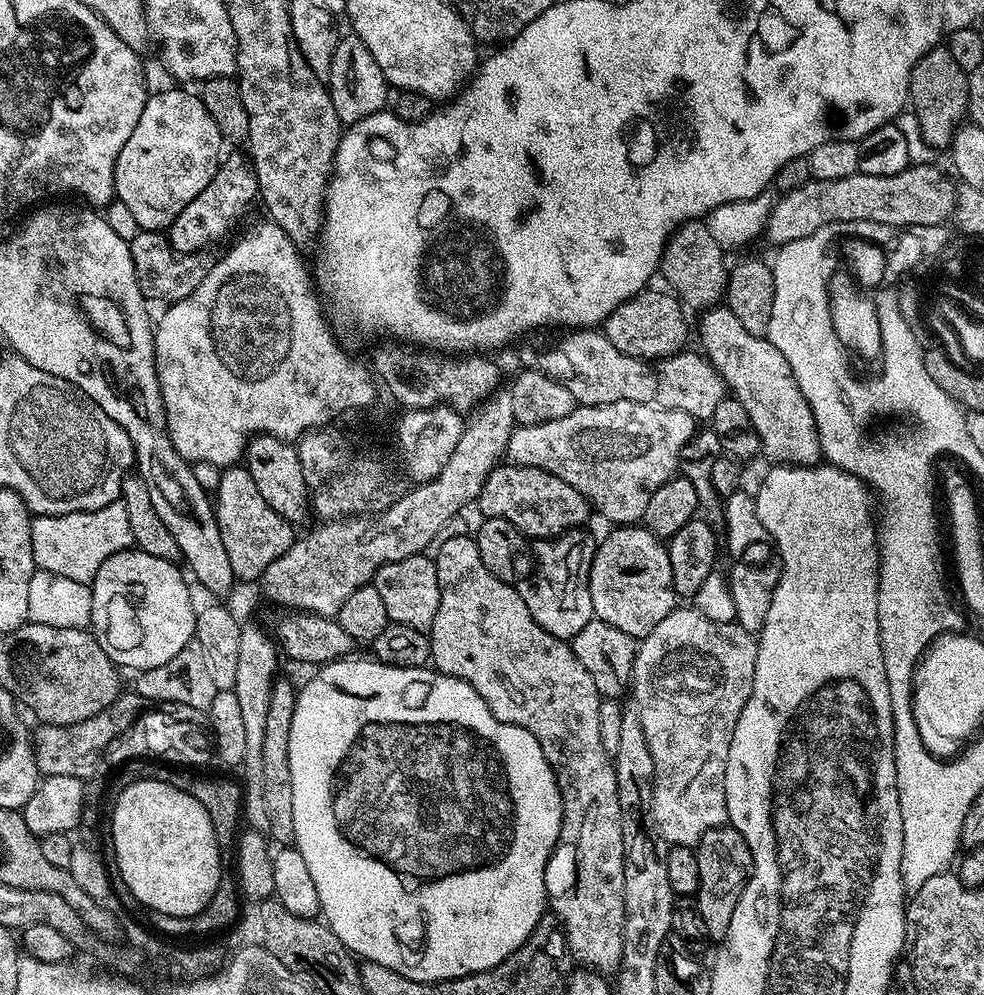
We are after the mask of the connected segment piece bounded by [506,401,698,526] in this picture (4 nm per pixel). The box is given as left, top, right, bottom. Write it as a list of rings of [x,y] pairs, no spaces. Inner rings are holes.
[[[632,401],[578,406],[566,418],[554,418],[545,424],[521,424],[510,434],[507,459],[514,464],[545,468],[562,482],[570,482],[587,498],[612,526],[632,526],[643,521],[646,502],[658,486],[677,475],[680,452],[698,431],[698,420],[685,410],[660,408],[656,404],[639,404]]]

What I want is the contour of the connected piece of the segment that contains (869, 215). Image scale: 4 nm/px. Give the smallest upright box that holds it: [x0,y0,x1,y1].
[766,163,957,246]

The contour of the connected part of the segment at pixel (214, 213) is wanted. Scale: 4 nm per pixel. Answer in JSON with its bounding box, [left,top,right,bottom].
[166,151,258,254]

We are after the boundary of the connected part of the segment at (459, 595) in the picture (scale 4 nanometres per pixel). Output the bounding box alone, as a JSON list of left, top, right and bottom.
[430,535,624,974]

